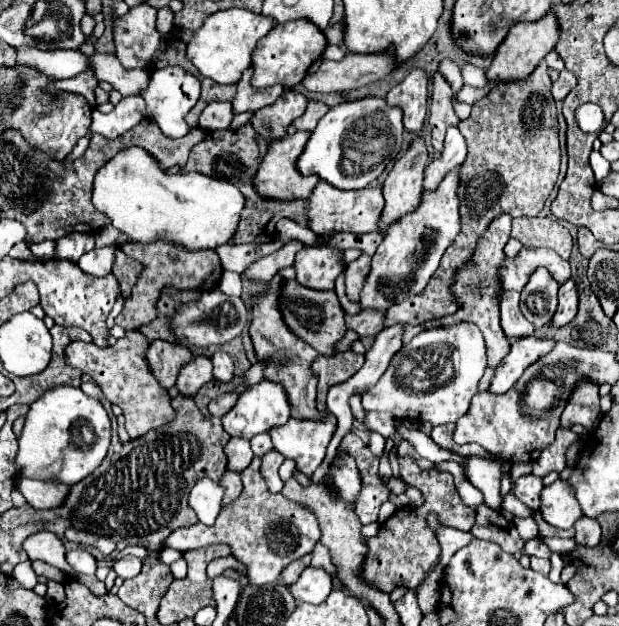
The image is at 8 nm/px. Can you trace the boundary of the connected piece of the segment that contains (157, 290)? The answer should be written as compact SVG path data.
M135 242L135 244L127 244L123 252L145 264L145 270L139 276L137 284L133 286L131 296L125 300L123 312L115 318L115 324L119 324L125 330L135 330L137 326L149 324L151 320L157 318L155 304L165 286L173 286L179 290L205 290L205 288L209 290L209 288L217 288L219 278L221 278L221 264L219 264L219 256L215 254L215 250L195 252L177 244L171 246L169 242L155 242L155 244Z

